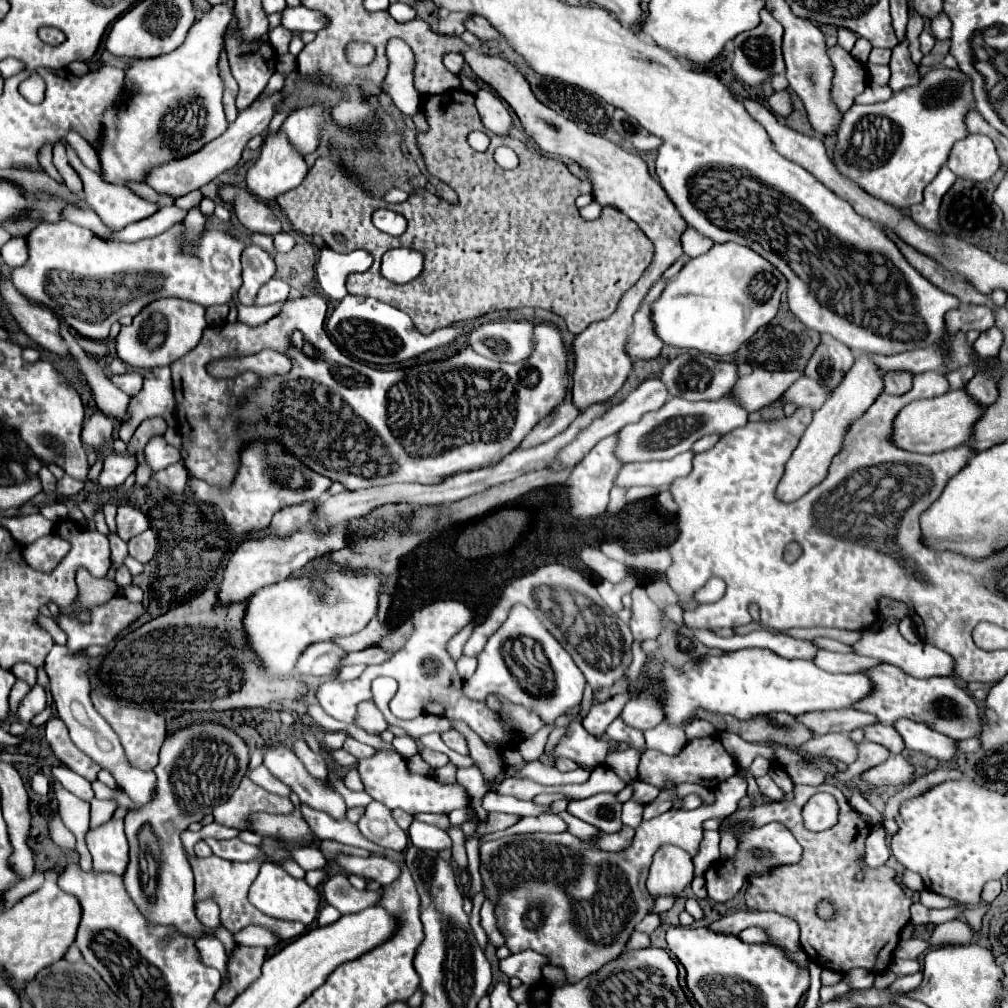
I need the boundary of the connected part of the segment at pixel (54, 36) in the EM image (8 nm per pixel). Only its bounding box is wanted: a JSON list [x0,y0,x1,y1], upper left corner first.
[38,27,65,44]

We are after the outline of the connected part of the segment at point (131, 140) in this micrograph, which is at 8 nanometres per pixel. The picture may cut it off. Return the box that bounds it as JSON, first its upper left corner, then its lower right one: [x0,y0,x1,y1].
[95,6,229,182]

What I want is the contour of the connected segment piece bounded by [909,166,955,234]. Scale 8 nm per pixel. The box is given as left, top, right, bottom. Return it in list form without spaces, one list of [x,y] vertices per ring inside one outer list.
[[[943,166],[937,178],[925,188],[923,202],[909,208],[913,222],[917,222],[923,230],[929,230],[933,234],[943,232],[939,226],[939,206],[941,206],[943,194],[953,186],[953,182],[955,182],[955,174],[951,174],[951,170]]]

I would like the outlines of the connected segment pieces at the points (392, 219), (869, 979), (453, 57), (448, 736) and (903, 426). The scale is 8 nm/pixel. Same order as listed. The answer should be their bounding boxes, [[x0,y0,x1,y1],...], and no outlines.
[[373,208,407,236],[845,968,875,990],[443,52,463,74],[441,730,469,756],[893,390,983,454]]

